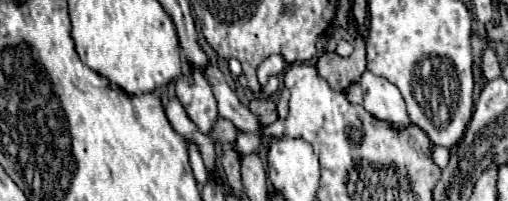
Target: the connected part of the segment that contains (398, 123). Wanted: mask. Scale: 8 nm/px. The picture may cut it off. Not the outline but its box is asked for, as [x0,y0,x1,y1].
[361,70,409,132]

